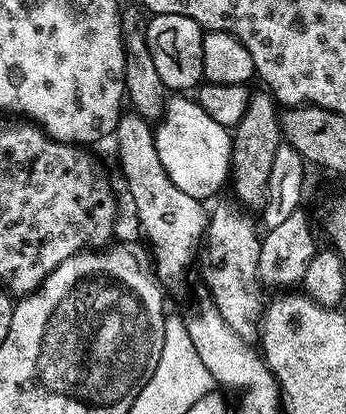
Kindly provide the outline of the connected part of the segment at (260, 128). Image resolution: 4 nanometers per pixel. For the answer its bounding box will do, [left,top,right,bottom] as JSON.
[231,92,284,206]

